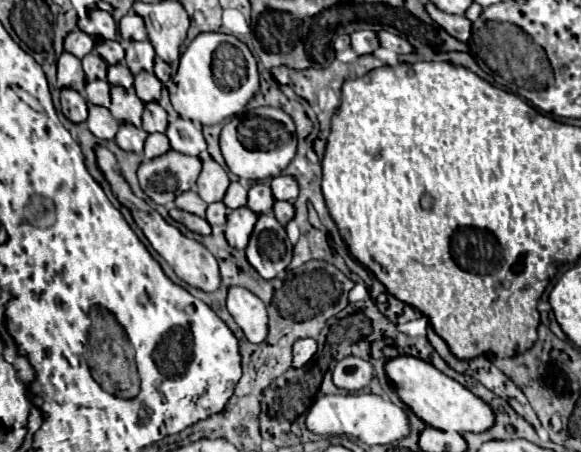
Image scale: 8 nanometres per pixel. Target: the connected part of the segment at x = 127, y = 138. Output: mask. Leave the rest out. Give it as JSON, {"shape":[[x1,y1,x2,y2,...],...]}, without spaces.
{"shape":[[122,123,118,129,118,135,114,137,116,145,124,151,132,151,132,153,142,153,144,149,144,141,146,141,148,133,144,129,136,129,130,123]]}

